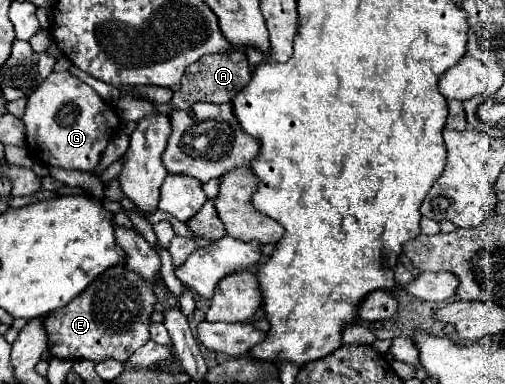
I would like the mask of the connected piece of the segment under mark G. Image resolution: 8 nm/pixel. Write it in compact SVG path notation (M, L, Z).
M53 71L29 97L23 123L33 159L51 167L93 171L101 163L101 155L119 129L121 119L115 107L103 101L89 85L69 71Z

